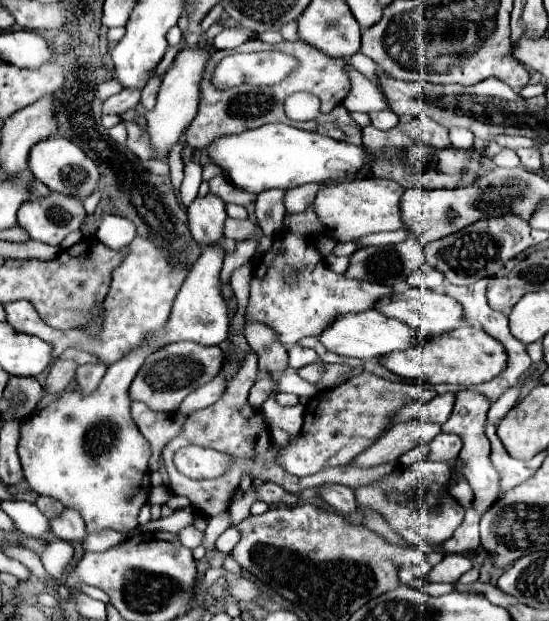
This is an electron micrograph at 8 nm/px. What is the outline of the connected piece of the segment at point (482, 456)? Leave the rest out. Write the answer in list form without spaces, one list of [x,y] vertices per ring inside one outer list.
[[[471,437],[463,439],[463,449],[459,453],[459,459],[463,463],[463,475],[469,481],[473,489],[473,509],[483,515],[489,511],[501,495],[499,487],[499,473],[495,473],[495,467],[489,459],[491,445],[487,437]]]

